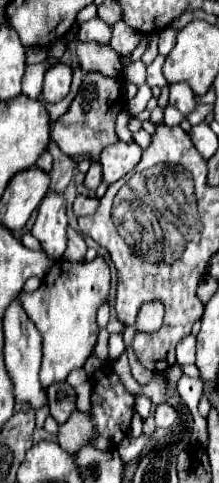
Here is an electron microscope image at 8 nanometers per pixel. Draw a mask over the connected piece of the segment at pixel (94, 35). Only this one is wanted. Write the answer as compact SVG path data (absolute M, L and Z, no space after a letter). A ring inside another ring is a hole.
M97 17L83 21L79 25L79 41L109 43L109 39L111 39L111 27L107 23L101 23L101 19L97 19Z

